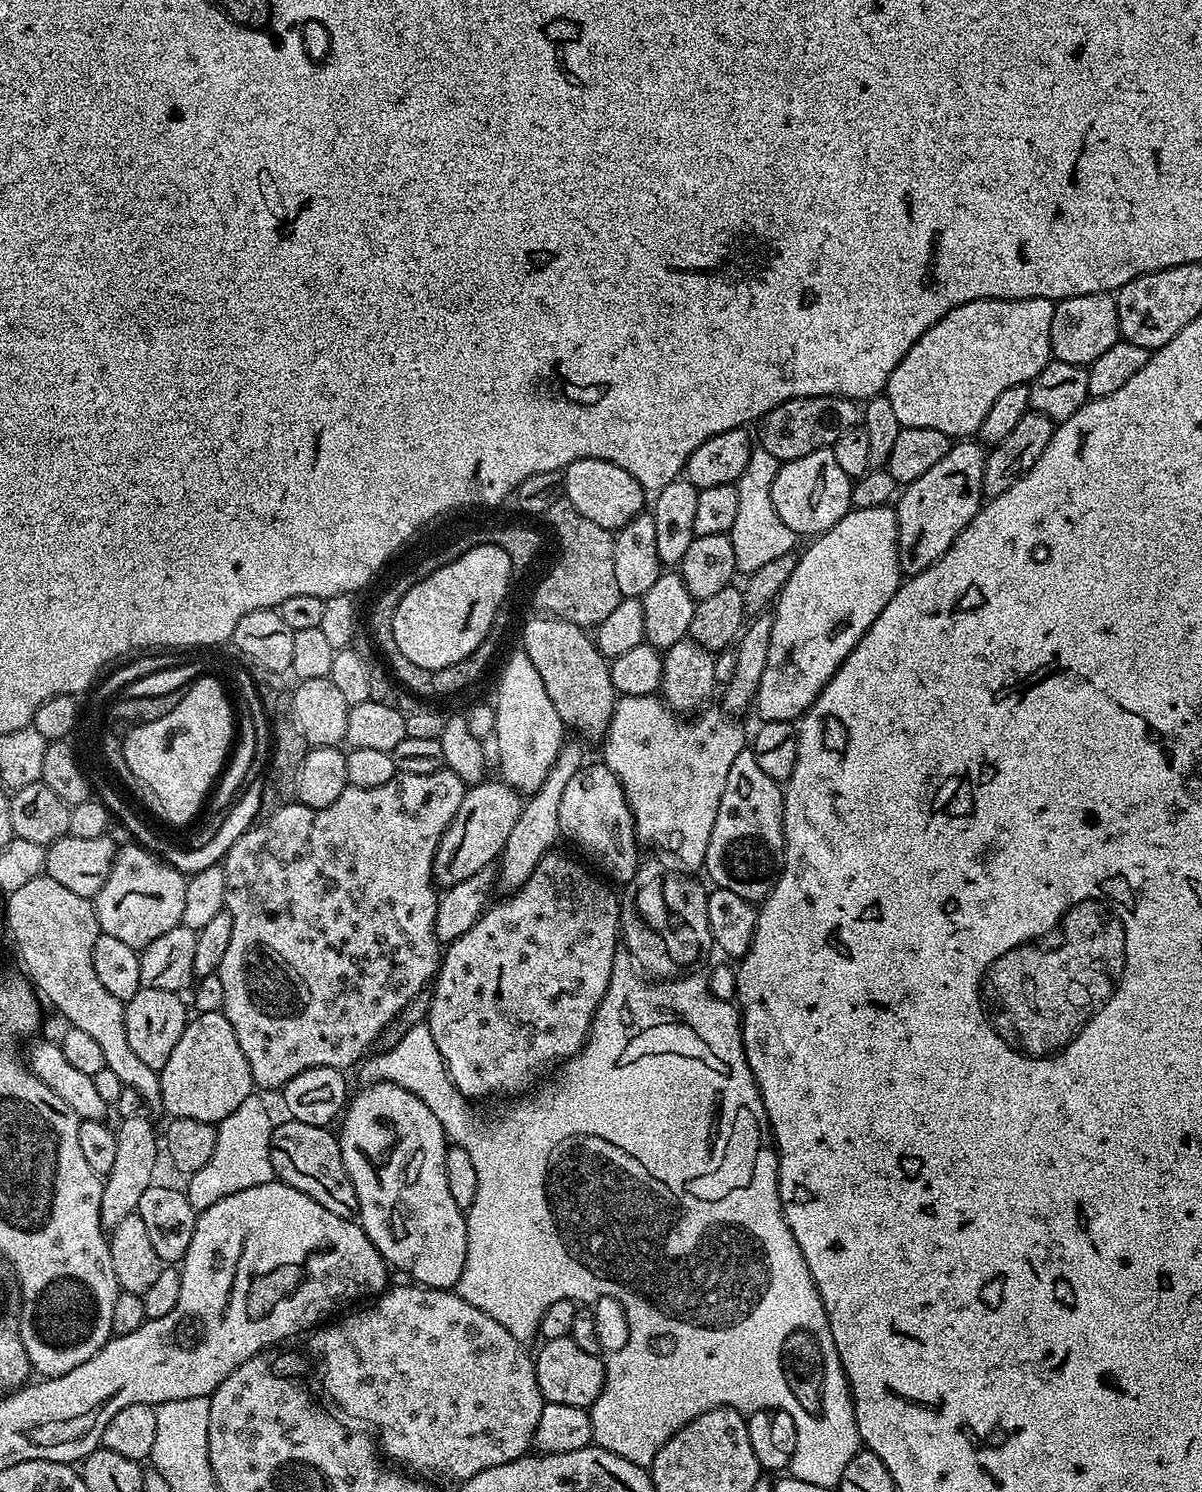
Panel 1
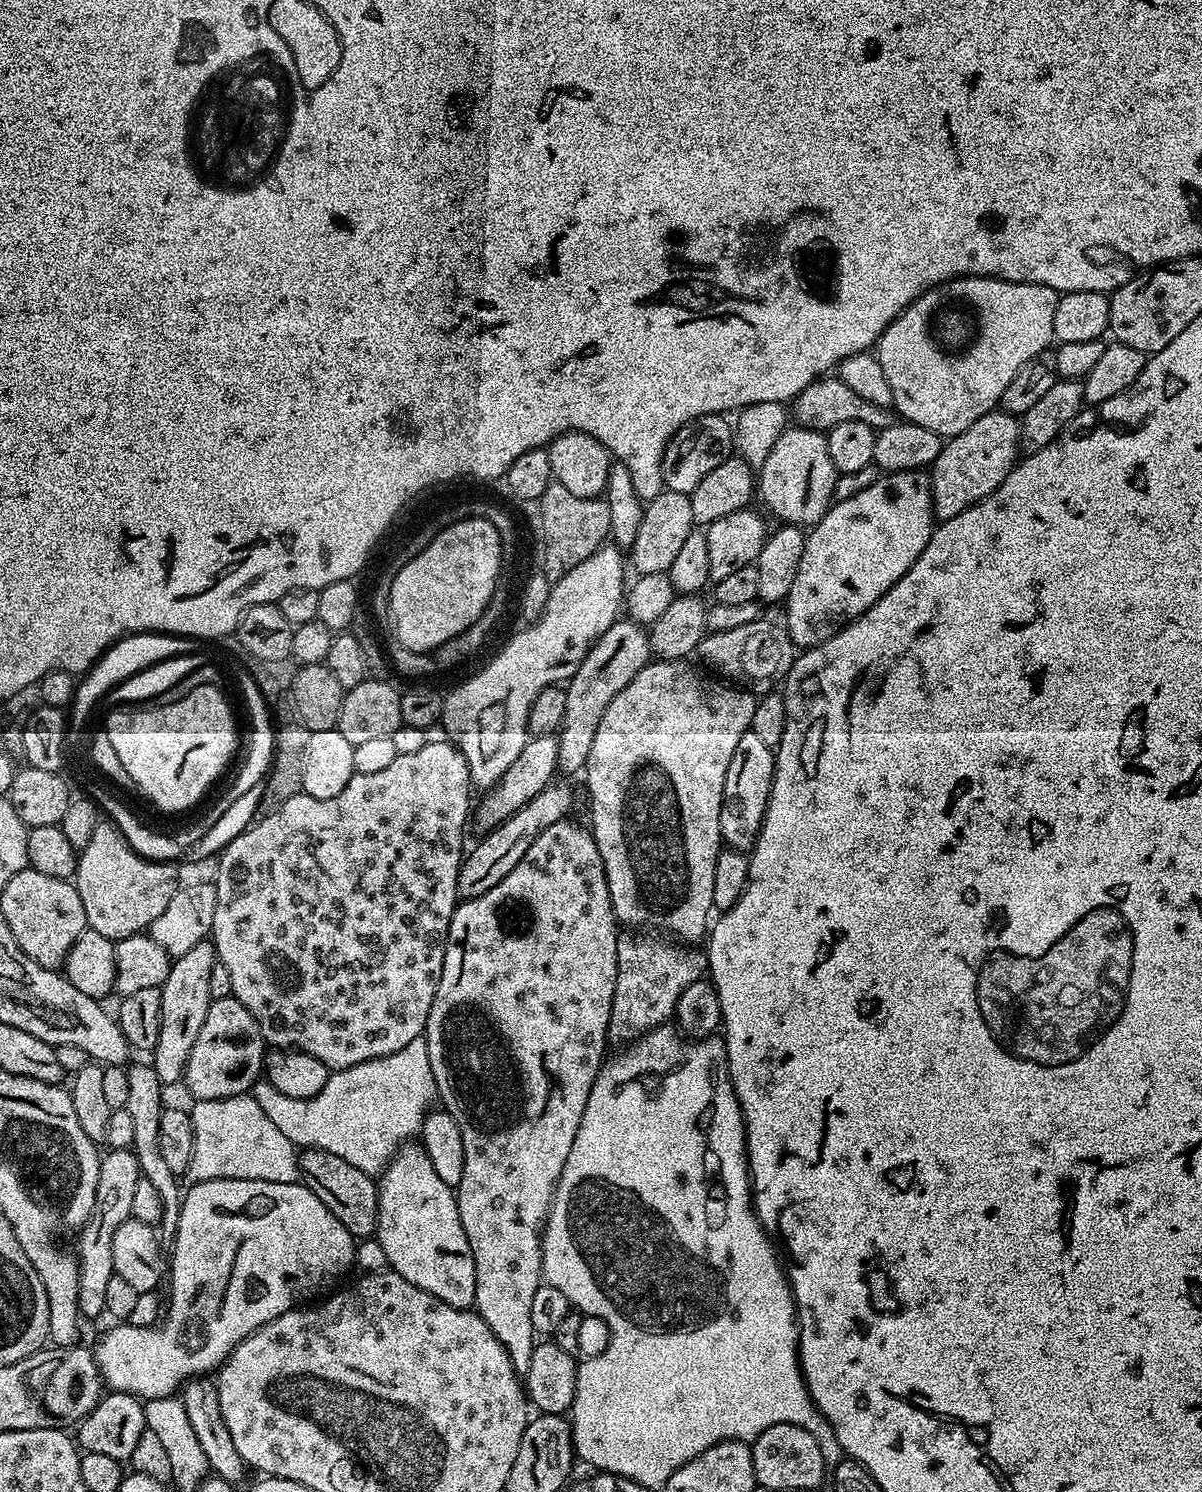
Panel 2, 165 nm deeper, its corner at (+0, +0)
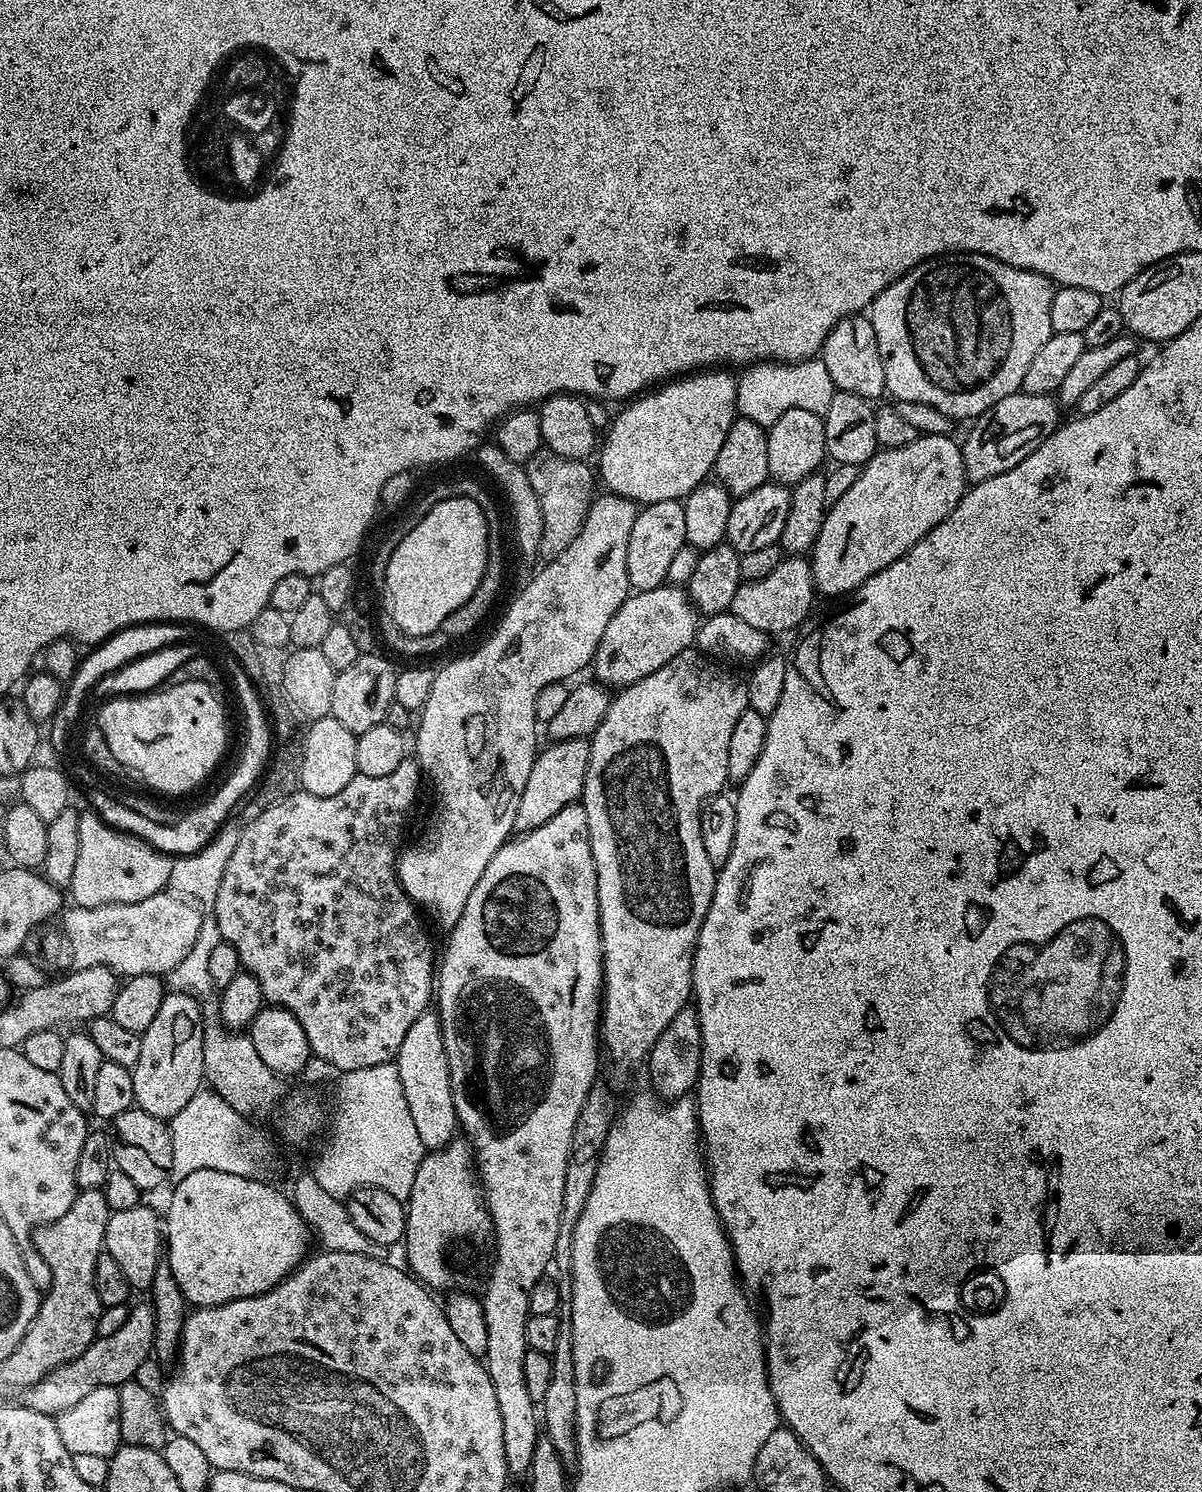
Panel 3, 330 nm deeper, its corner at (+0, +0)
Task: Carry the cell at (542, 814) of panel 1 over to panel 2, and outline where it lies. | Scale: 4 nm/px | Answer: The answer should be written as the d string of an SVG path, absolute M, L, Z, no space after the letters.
M617 619L610 630L596 640L563 689L566 694L566 714L558 729L557 764L561 773L585 771L590 758L590 746L594 746L594 734L598 734L598 722L602 722L606 706L610 706L610 702L614 702L621 690L649 663L648 632L633 620Z

